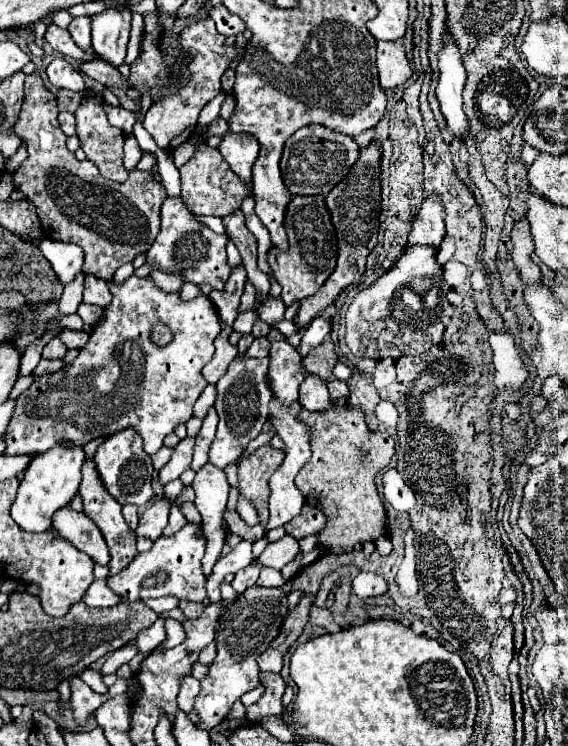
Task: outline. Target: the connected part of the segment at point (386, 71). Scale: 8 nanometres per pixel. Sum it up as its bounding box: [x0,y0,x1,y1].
[376,42,412,88]

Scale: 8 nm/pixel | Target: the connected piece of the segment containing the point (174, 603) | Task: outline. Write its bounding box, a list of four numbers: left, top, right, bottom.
[145,596,179,614]

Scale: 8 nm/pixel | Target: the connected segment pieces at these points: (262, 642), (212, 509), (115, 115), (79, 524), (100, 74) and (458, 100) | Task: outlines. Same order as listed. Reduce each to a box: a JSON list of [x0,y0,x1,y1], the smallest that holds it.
[[194,586,288,730],[192,466,230,578],[102,102,136,135],[52,508,110,566],[80,60,128,88],[436,32,468,140]]

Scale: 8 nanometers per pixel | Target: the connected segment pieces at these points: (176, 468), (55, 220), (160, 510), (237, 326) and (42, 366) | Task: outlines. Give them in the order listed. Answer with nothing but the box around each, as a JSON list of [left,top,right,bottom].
[[162,436,194,484],[14,72,166,280],[136,494,170,540],[234,310,256,334],[34,360,64,376]]

